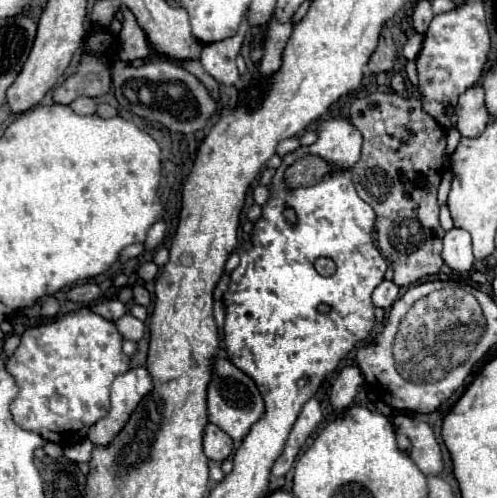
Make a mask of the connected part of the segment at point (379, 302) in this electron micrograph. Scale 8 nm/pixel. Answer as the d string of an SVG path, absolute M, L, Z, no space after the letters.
M382 280L382 282L376 286L374 294L372 294L374 306L380 306L380 308L388 310L388 308L394 304L394 300L398 298L398 294L400 294L400 288L398 288L394 282Z

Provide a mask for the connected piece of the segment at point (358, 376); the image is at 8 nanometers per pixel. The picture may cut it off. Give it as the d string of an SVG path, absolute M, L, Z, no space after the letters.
M358 366L344 368L330 388L330 404L338 410L348 408L354 402L354 396L362 382L364 382L364 378L362 378L362 372Z

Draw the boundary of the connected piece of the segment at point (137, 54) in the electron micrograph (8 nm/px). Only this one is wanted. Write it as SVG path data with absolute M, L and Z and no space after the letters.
M122 8L122 30L120 30L120 60L132 62L136 58L148 58L148 46L146 46L146 34L136 22L134 14L128 8Z

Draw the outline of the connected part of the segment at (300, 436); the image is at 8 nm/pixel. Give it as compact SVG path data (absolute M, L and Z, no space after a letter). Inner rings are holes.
M310 398L304 404L302 412L298 414L298 420L294 422L294 428L292 428L292 432L288 436L288 442L286 442L284 452L278 456L278 460L276 460L274 468L272 468L272 474L274 476L284 476L290 470L292 462L296 460L296 456L300 452L300 446L304 446L304 442L316 430L316 426L320 424L320 420L322 420L320 404L318 404L316 398Z

